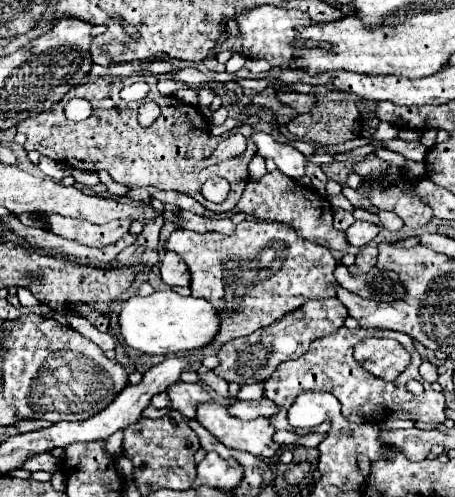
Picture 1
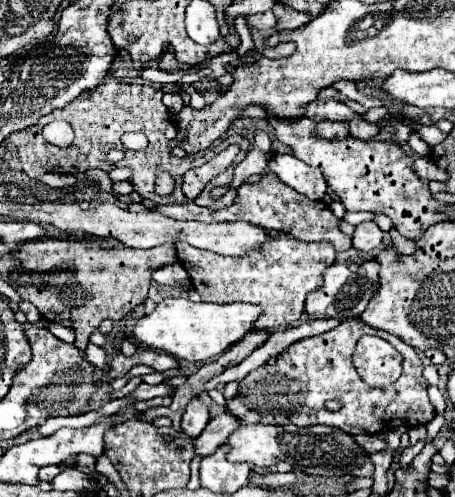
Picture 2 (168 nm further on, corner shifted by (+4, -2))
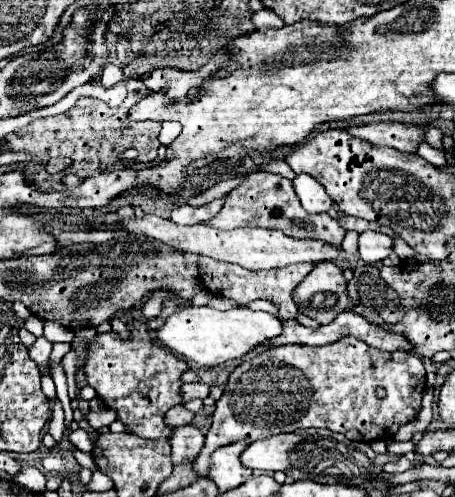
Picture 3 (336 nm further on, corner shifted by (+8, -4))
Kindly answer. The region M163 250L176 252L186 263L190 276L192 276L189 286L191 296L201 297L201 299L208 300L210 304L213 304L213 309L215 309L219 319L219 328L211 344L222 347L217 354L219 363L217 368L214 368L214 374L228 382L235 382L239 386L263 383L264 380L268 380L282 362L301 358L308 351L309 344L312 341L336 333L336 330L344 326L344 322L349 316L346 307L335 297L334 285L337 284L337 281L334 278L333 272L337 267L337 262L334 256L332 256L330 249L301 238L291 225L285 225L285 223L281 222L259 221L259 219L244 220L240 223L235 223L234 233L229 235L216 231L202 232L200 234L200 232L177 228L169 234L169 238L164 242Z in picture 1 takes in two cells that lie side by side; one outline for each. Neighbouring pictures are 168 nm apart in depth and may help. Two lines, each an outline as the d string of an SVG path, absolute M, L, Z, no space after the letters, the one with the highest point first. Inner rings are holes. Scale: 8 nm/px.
M244 220L240 223L235 223L235 229L233 234L222 234L222 232L208 231L208 232L194 232L190 230L183 230L182 228L177 228L172 233L169 234L169 238L164 242L163 250L171 250L176 252L180 258L186 263L191 277L190 280L190 291L191 296L201 297L201 299L208 300L210 304L213 304L213 309L217 314L219 319L219 328L212 339L211 344L214 346L222 346L234 338L239 338L240 336L248 336L248 334L253 334L256 330L260 328L265 328L269 324L273 324L275 320L282 318L287 312L293 312L297 310L306 300L308 299L326 299L330 297L335 297L334 285L337 284L334 278L333 272L337 267L337 262L332 256L330 249L314 244L305 238L301 238L300 235L294 231L293 226L285 225L281 222L272 221L259 221L257 220Z
M337 297L308 299L297 310L287 312L273 324L222 345L217 354L219 363L214 368L214 374L239 386L263 383L272 377L282 362L301 358L312 341L336 333L336 330L344 326L348 316L346 307Z

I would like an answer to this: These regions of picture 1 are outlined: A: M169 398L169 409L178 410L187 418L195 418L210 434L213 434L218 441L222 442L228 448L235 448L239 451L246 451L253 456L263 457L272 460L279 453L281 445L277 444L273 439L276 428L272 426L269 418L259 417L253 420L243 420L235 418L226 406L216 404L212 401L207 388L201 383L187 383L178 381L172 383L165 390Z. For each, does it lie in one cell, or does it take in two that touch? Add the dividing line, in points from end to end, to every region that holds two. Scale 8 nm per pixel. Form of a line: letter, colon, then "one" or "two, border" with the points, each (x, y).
A: two, border (211, 401), (199, 402), (196, 405), (195, 417)

